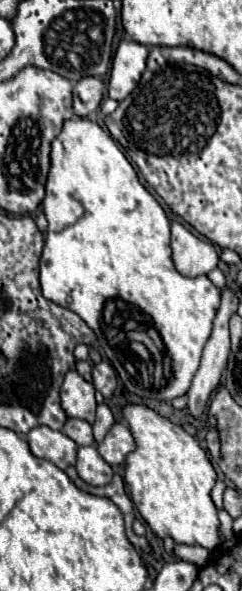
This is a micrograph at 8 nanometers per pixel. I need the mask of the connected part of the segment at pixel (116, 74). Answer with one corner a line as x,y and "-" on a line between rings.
123,39
113,57
111,79
107,86
108,96
115,101
123,101
139,83
145,71
149,49
137,41

